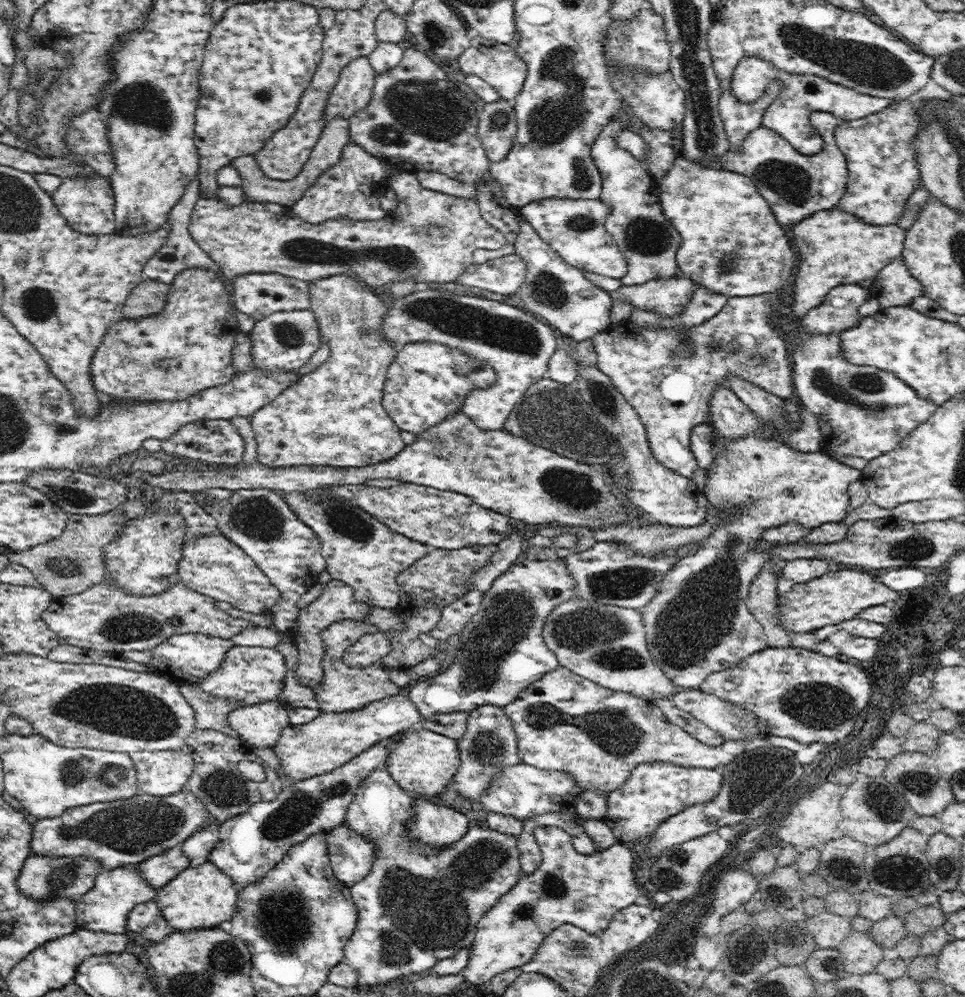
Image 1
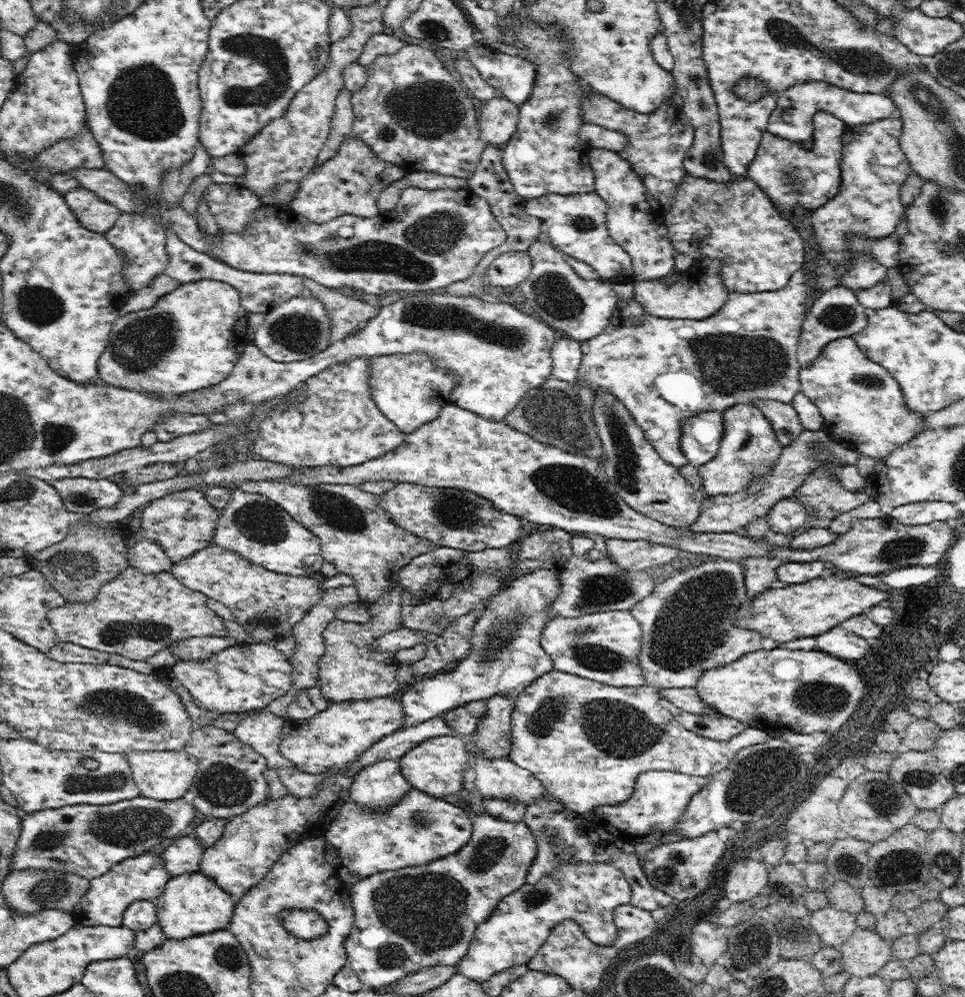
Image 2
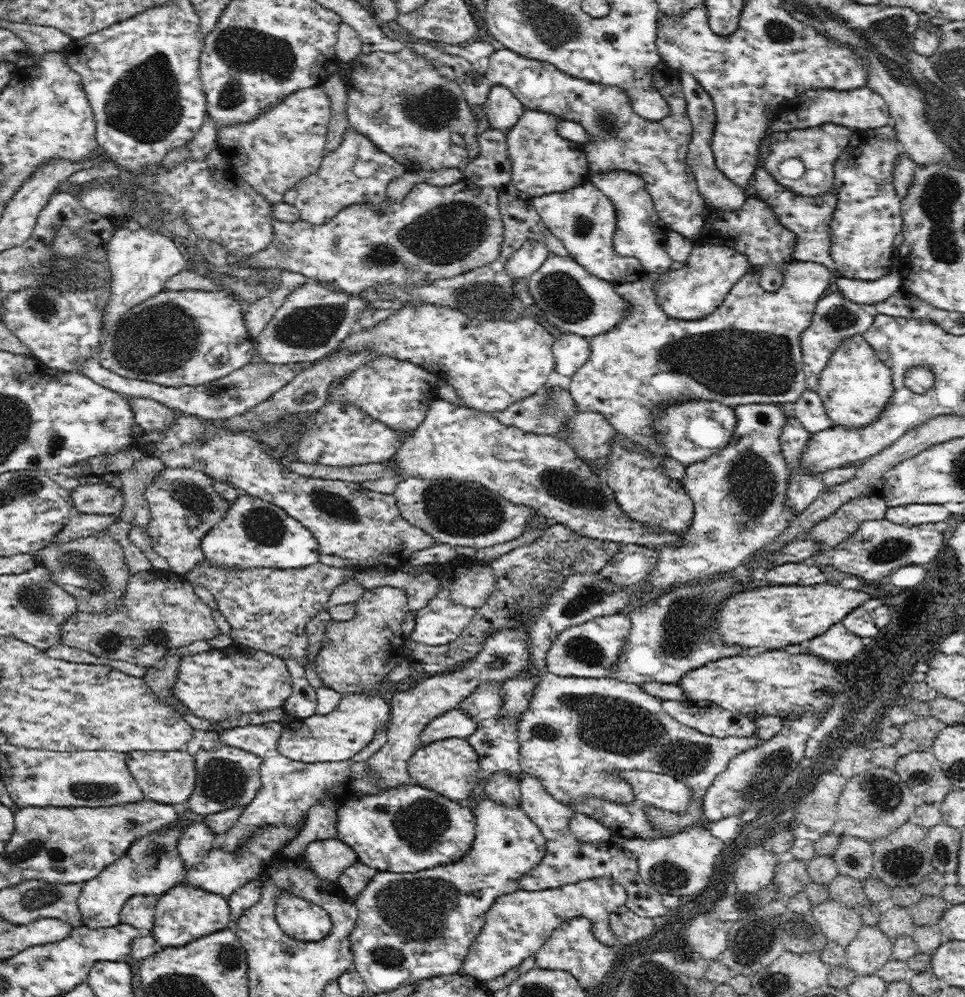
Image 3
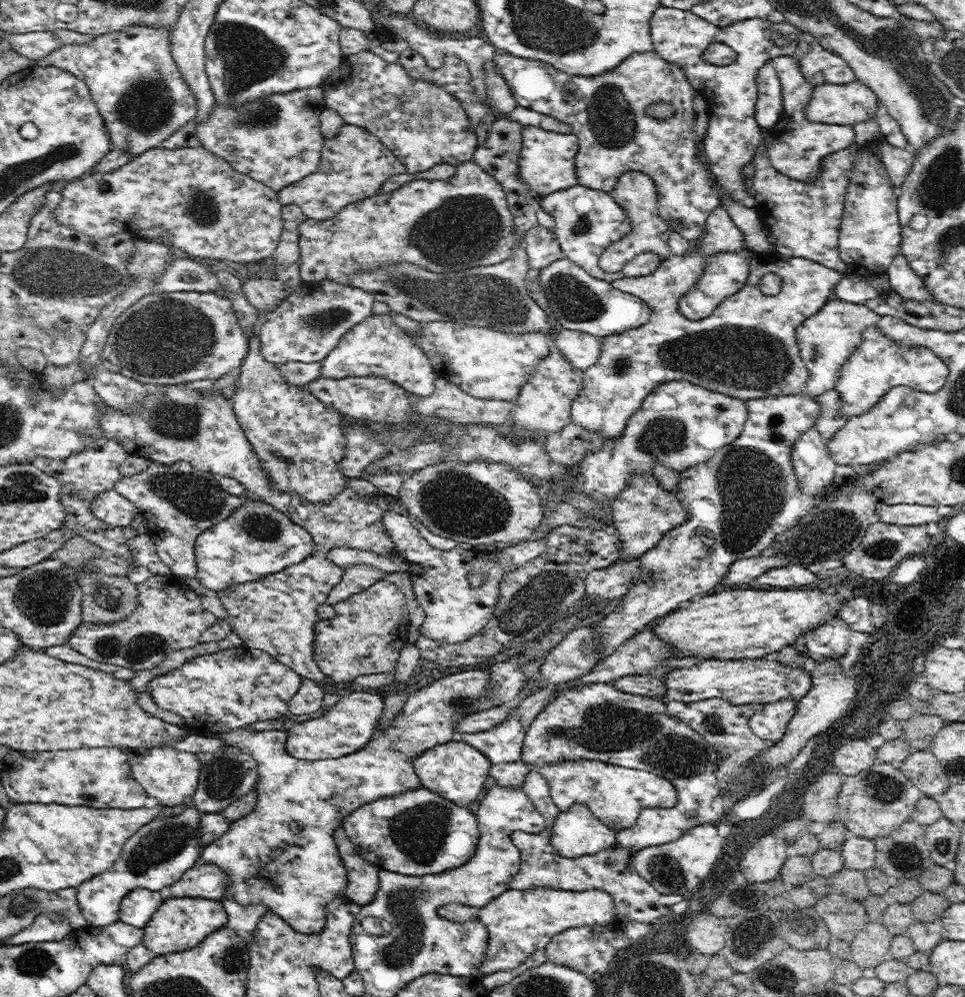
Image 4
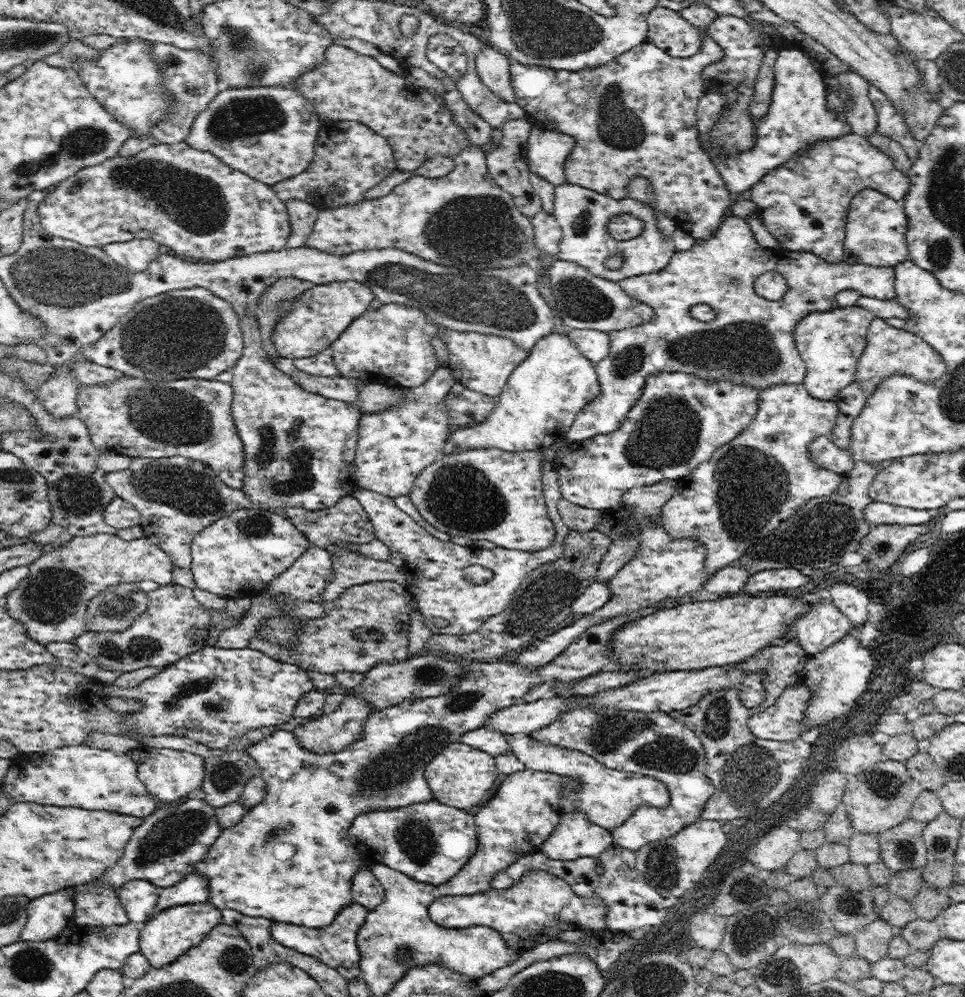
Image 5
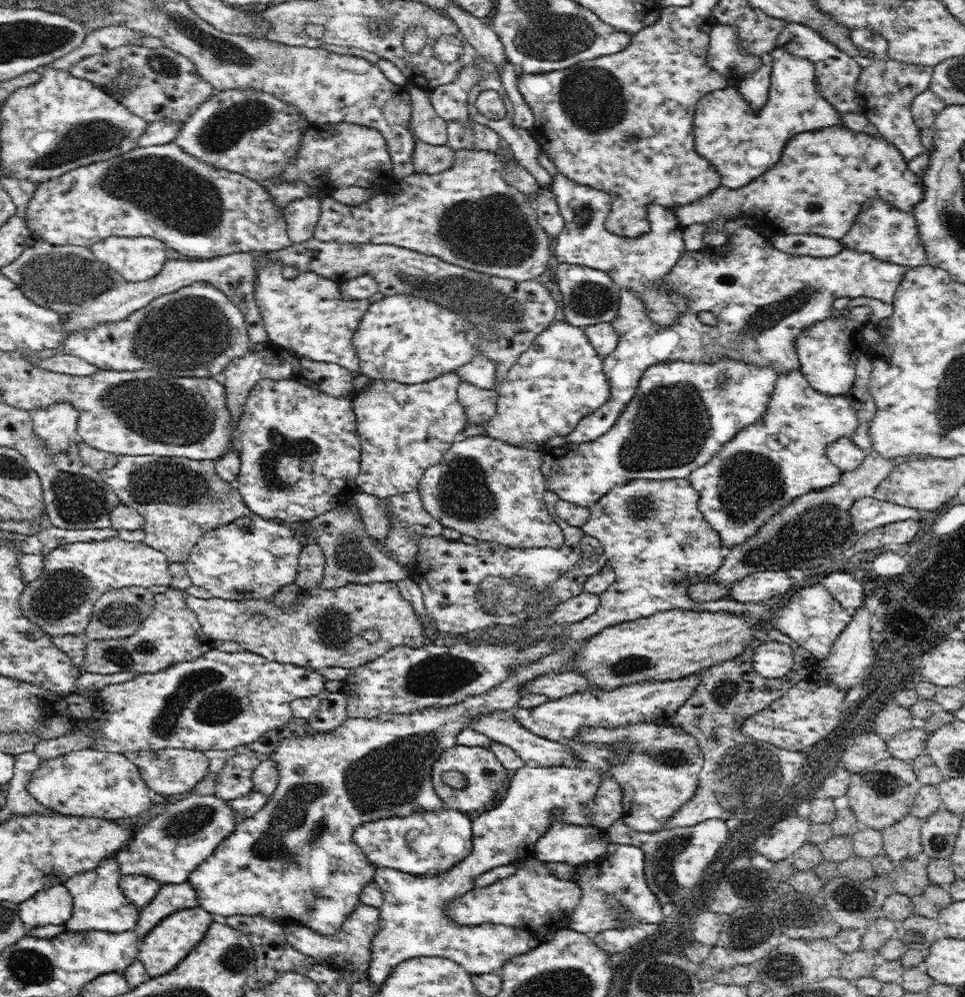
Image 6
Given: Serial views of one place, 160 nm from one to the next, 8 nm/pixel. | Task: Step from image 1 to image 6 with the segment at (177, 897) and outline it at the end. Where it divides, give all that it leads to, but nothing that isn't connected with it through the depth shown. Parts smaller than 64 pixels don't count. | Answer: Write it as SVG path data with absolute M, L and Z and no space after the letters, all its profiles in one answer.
M200 905L192 908L176 911L163 918L158 924L144 936L144 940L139 945L139 955L137 958L146 967L151 978L156 978L162 974L168 974L174 970L186 958L186 955L201 941L214 922L213 914L204 910Z

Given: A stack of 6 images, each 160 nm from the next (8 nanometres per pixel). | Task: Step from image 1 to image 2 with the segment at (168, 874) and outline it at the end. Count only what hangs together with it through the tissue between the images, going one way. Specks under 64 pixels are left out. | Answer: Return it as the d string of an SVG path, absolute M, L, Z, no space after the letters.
M192 833L168 843L160 857L170 876L176 877L184 873L197 872L204 849L202 841Z

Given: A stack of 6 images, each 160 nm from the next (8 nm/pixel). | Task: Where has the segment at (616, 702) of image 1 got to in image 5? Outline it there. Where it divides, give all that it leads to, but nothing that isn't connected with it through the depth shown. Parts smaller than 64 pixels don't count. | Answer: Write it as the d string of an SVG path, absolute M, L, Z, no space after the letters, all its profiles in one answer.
M584 704L560 712L554 722L532 732L530 737L583 752L613 770L652 776L668 787L669 806L640 806L622 826L612 831L613 844L634 853L650 842L672 838L685 826L702 819L702 810L715 792L705 773L707 760L701 738L675 714L618 710L613 706L593 708L591 704Z

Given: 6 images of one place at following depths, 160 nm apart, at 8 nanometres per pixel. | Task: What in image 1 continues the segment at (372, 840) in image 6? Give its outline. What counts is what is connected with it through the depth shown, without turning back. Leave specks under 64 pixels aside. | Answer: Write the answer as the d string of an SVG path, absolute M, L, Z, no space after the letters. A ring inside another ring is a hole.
M424 798L413 804L412 816L407 822L408 837L428 846L452 846L469 830L468 818L447 805L436 805ZM346 823L326 831L330 866L339 881L351 887L370 874L378 856L376 845L360 837Z

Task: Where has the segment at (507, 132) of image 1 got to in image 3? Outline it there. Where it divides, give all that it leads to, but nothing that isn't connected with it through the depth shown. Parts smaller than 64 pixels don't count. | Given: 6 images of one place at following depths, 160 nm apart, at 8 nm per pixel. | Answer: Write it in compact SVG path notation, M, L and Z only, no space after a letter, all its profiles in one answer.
M493 86L483 104L490 127L508 131L520 120L524 106L504 86Z

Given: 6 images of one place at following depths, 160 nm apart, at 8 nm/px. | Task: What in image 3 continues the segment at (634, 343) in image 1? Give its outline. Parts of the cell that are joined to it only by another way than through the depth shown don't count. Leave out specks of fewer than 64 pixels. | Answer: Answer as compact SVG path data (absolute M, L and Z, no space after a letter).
M796 260L787 262L787 264L783 266L782 287L774 293L768 293L760 287L760 283L758 283L760 273L760 270L747 272L745 279L740 279L739 282L735 284L733 290L727 294L724 303L715 312L696 321L671 319L662 311L655 293L655 289L657 288L656 280L662 278L662 274L650 273L637 281L626 281L616 285L616 293L620 294L620 297L624 298L624 301L629 303L629 312L625 315L625 318L609 332L606 332L604 335L589 338L591 354L589 355L588 361L572 376L569 387L569 392L575 400L576 411L588 412L588 410L591 410L592 412L599 412L605 416L606 420L612 424L612 427L614 427L618 433L621 433L628 439L632 439L633 444L647 448L651 452L656 452L656 454L667 456L663 444L658 441L658 433L654 431L653 425L653 420L666 405L702 399L716 401L735 409L738 405L747 405L750 403L776 403L777 405L786 404L790 406L796 402L796 400L804 394L804 391L807 390L805 372L803 371L801 334L810 326L813 315L815 314L815 307L823 298L822 294L826 292L830 284L830 270L827 266L817 262L802 262Z

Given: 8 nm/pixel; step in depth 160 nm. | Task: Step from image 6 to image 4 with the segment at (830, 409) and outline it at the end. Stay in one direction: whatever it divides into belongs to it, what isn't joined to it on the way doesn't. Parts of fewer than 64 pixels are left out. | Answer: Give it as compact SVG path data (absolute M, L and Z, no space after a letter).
M804 391L778 397L750 399L746 402L746 408L748 418L743 432L736 441L723 446L720 452L716 452L706 462L692 466L679 474L680 482L674 493L686 509L687 521L663 534L654 548L648 549L646 554L639 557L641 570L639 574L642 578L638 578L638 582L633 582L623 597L623 602L615 608L615 611L595 624L597 626L595 630L599 634L597 638L601 644L600 661L612 654L616 646L632 638L632 634L644 630L650 622L666 616L680 606L687 605L696 595L708 595L708 590L722 583L730 565L737 560L768 553L779 534L791 529L813 506L816 506L816 495L810 496L800 491L796 473L792 469L790 454L794 442L815 426L814 422L820 414L820 403Z

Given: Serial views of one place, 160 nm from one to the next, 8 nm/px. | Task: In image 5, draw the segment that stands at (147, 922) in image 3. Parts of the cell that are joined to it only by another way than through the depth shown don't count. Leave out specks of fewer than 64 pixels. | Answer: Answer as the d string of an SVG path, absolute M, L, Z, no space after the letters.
M131 880L125 882L118 890L120 903L128 915L128 920L144 922L154 914L162 887L153 885L147 880Z

